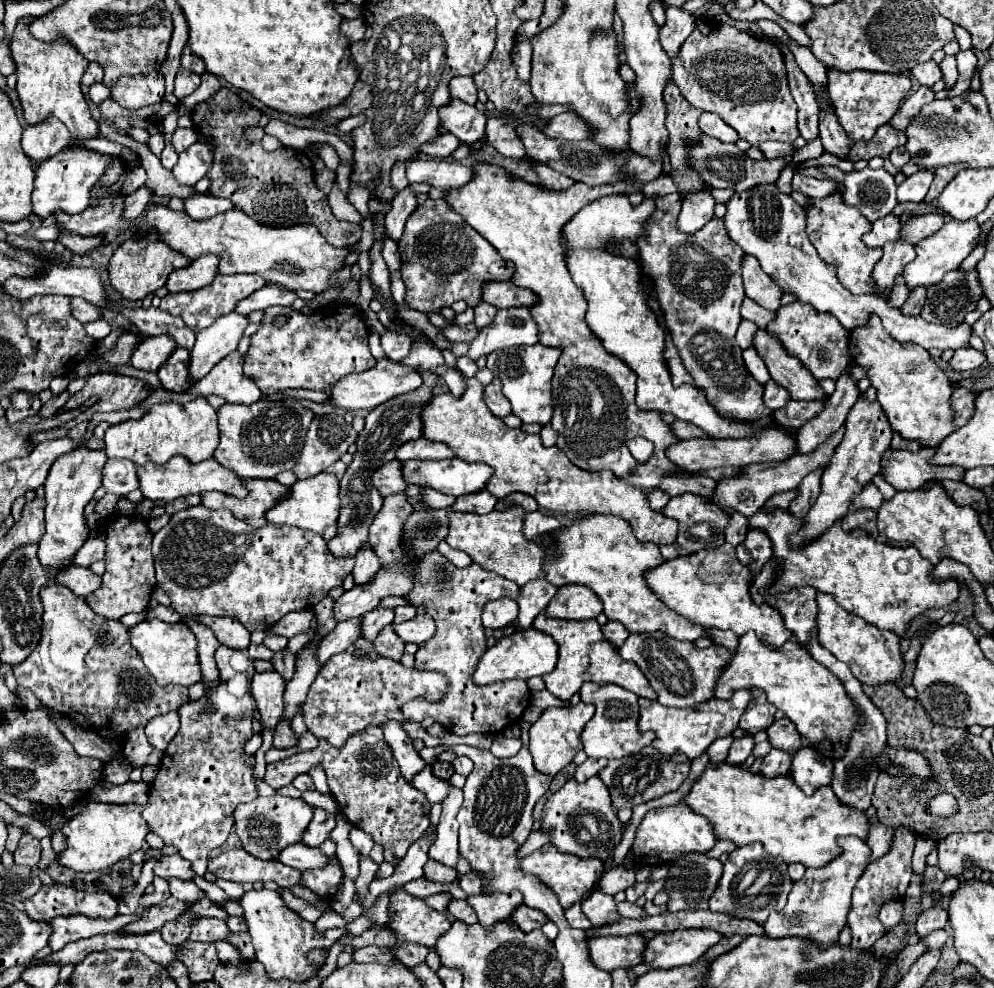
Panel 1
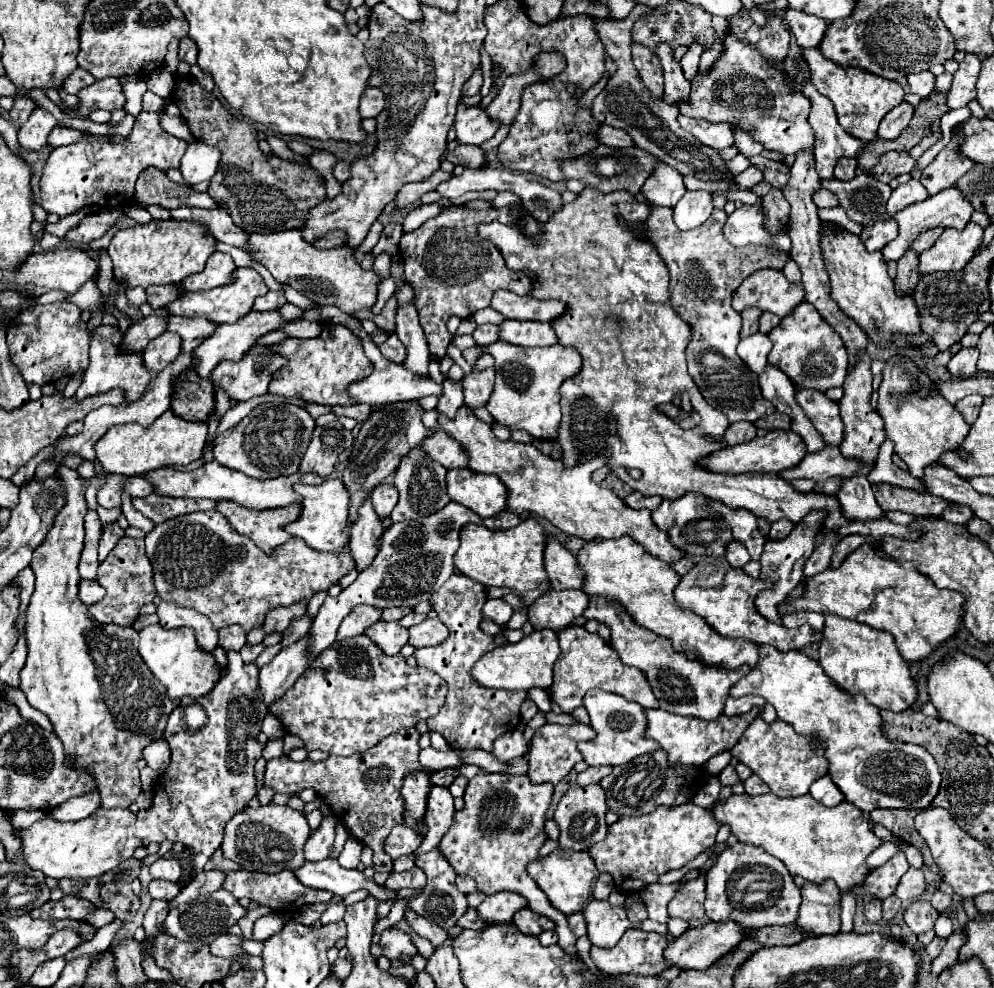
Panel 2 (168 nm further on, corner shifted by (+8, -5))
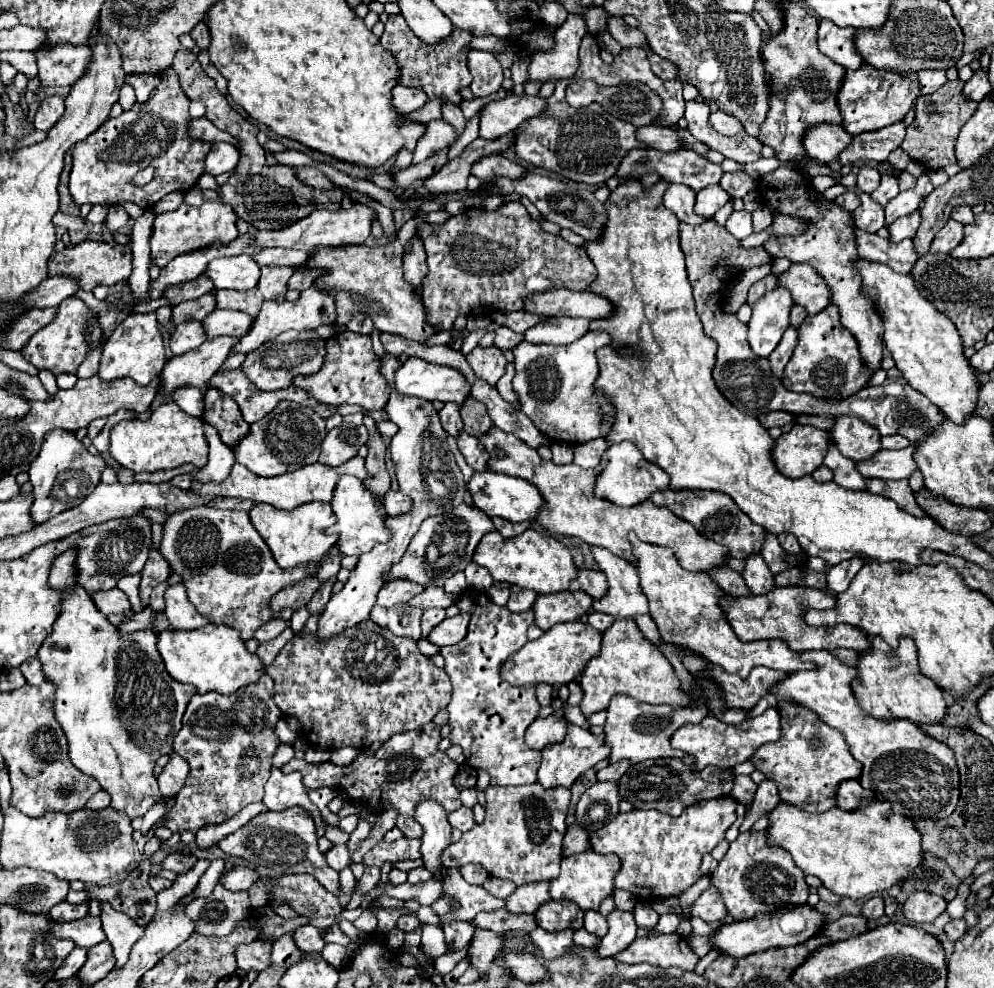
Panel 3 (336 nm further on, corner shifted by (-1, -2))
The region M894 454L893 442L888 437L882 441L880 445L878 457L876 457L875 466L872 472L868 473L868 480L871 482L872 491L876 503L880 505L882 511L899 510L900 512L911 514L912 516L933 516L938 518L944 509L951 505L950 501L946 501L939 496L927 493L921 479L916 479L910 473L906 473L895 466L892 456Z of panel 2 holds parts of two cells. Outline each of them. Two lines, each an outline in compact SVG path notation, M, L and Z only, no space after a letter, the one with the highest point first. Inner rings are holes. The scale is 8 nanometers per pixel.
M886 437L880 445L874 468L872 472L868 473L868 480L876 484L892 484L894 487L906 488L907 490L920 492L920 494L927 493L921 479L916 479L910 473L906 473L895 466L892 460L893 454L893 442Z
M871 483L871 487L876 503L884 512L899 510L914 517L938 518L944 509L951 505L950 501L939 498L939 496L930 493L920 494L920 492L894 487L888 483Z

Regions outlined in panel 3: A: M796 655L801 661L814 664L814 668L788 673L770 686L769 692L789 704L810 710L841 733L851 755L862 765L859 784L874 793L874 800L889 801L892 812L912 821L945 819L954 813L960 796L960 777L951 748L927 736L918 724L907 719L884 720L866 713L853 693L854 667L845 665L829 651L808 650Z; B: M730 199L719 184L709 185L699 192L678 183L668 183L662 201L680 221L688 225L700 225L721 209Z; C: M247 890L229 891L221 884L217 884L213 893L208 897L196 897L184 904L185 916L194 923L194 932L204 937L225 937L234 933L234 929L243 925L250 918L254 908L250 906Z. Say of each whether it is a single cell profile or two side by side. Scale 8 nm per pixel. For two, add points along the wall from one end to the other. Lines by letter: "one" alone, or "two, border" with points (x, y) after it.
A: one
B: two, border (696, 193), (692, 209), (698, 216), (706, 219)
C: one

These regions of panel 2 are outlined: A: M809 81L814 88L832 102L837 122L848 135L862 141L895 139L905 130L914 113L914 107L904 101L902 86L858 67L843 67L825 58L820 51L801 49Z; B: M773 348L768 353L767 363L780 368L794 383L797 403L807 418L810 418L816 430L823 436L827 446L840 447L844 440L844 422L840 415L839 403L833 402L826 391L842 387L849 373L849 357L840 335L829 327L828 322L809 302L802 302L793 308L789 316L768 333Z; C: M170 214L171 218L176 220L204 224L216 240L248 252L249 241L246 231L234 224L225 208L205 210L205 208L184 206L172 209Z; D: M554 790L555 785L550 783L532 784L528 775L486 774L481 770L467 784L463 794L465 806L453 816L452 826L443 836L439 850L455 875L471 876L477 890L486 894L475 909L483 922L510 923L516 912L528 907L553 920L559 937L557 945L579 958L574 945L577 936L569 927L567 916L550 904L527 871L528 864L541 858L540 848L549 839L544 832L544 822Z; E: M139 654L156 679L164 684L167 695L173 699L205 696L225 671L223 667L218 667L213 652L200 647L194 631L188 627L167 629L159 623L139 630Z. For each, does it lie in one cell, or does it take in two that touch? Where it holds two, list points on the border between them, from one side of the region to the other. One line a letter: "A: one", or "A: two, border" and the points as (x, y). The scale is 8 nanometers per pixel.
A: two, border (903, 101), (879, 122), (876, 133), (872, 138), (873, 140)
B: two, border (795, 387), (811, 388), (825, 393)
C: one
D: two, border (486, 896), (503, 889), (510, 890), (520, 893), (527, 900), (527, 906)
E: one

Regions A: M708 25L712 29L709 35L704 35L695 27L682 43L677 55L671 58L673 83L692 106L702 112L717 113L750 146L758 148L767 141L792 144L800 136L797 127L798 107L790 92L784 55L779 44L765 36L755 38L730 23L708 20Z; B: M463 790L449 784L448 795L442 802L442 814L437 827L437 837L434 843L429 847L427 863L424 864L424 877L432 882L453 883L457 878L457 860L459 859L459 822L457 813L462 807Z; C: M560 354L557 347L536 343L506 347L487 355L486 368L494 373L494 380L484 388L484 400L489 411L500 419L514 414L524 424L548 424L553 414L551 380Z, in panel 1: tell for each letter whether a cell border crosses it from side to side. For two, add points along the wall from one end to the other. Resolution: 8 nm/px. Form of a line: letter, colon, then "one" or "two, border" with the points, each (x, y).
A: one
B: two, border (429, 858), (442, 863), (454, 868)
C: two, border (494, 378), (500, 382), (500, 389), (510, 403), (512, 413)

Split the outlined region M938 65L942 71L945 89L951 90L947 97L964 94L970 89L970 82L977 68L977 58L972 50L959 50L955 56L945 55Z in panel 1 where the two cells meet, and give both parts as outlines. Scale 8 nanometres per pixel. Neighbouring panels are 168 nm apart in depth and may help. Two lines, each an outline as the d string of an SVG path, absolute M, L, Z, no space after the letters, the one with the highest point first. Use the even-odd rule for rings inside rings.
M972 50L958 51L955 54L956 62L958 64L958 81L956 81L954 87L948 93L947 97L958 96L964 94L967 89L970 89L970 82L973 78L973 74L977 68L977 58Z
M945 55L944 59L940 64L938 64L942 71L943 80L945 83L945 89L951 90L956 81L958 81L958 64L956 62L956 57L951 55Z

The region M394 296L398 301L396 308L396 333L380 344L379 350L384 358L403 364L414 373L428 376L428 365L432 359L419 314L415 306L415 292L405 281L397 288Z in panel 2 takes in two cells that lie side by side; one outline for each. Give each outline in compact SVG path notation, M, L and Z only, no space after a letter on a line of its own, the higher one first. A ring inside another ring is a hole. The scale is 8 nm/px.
M405 281L397 288L394 296L398 301L396 308L396 336L405 344L406 358L403 366L414 373L428 376L428 365L432 359L419 314L415 306L415 292L411 284Z
M392 333L392 336L387 338L383 344L380 344L379 350L384 358L398 364L403 364L407 355L405 344L396 336L396 333Z

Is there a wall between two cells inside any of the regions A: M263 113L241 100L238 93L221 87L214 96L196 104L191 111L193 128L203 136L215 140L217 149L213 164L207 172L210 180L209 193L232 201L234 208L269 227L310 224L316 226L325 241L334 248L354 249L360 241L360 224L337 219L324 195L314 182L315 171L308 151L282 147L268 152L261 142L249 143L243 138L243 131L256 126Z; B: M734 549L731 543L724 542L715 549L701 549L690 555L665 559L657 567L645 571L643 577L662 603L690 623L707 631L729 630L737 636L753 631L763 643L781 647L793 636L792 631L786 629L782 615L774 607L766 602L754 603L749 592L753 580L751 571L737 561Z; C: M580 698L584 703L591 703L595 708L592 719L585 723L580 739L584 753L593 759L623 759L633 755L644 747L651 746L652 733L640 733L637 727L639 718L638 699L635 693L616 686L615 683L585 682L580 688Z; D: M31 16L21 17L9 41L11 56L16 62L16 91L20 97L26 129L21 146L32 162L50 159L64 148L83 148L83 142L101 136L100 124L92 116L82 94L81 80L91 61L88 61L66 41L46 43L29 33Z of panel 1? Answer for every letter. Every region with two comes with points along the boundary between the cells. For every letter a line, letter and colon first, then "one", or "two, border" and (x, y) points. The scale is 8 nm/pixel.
A: one
B: one
C: one
D: two, border (27, 126), (38, 124), (47, 118), (57, 118), (67, 129), (71, 138), (66, 146)

